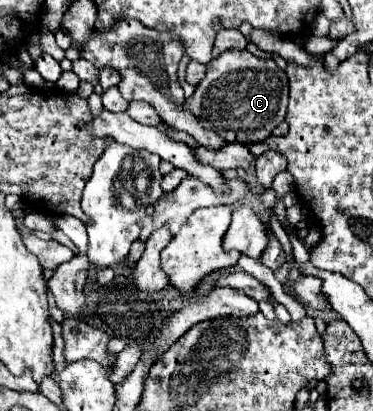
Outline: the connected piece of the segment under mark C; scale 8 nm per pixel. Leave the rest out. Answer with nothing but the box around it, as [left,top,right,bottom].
[185,50,287,142]

